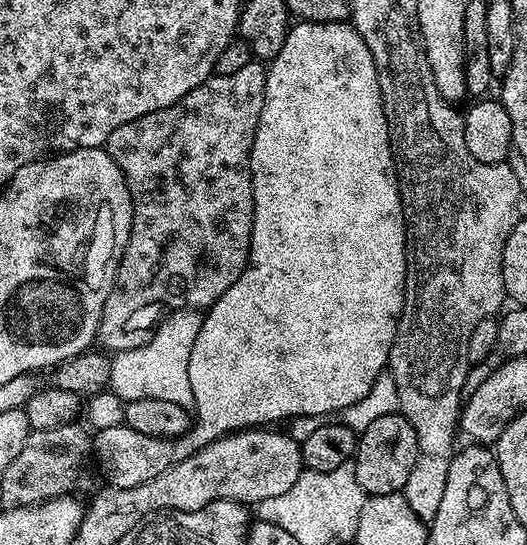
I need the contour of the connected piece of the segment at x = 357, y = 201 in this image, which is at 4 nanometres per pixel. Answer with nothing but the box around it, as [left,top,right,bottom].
[93,22,406,489]

